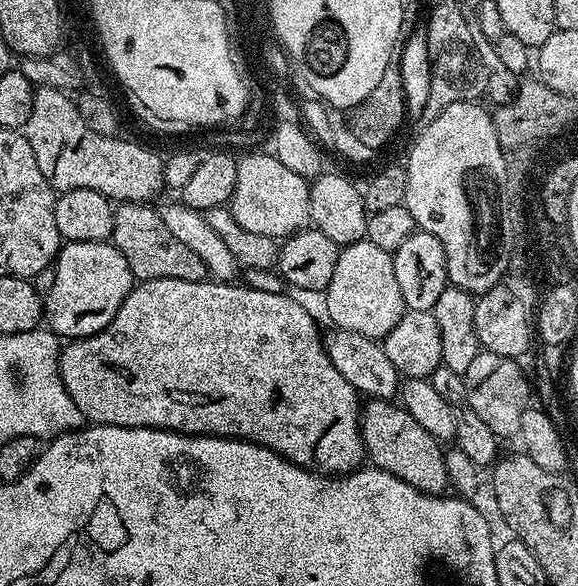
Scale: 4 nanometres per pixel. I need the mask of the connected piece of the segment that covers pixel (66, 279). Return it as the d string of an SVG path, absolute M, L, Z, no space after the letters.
M110 241L68 242L60 245L53 265L53 288L49 288L45 295L45 322L49 329L63 340L88 338L103 331L113 320L113 316L117 316L125 296L129 296L132 286L137 282L131 275L129 264L125 264L125 256L121 256L119 249Z

